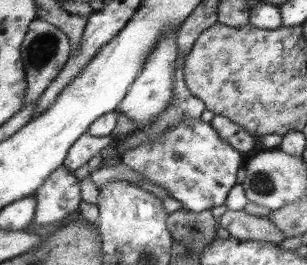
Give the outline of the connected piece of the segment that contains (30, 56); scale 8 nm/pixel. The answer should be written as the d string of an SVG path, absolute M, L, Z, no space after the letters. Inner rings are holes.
M40 19L33 21L30 25L30 31L27 32L22 43L22 61L25 63L26 68L26 93L22 103L23 106L33 103L41 97L50 81L57 77L57 74L65 65L70 49L71 41L69 36L61 32L59 28Z

